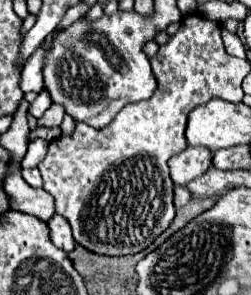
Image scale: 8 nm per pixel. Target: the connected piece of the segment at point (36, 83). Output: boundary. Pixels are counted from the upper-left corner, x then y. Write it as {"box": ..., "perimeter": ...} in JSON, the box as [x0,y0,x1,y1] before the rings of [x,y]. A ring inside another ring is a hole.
{"box":[20,34,52,92],"perimeter":[[[52,34],[44,40],[44,44],[34,52],[34,56],[24,64],[22,74],[20,74],[20,88],[24,92],[40,92],[42,90],[42,64],[44,64],[44,54],[46,46],[50,44]]]}

